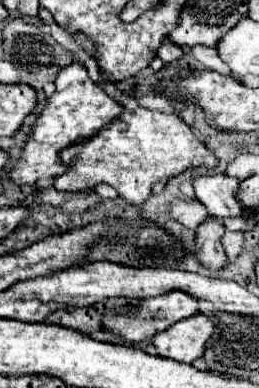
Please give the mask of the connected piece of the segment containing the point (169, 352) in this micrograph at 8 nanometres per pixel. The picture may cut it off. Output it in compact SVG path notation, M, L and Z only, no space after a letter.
M195 314L191 318L175 322L171 328L155 334L151 344L161 358L191 364L205 352L205 342L211 338L215 328L215 316Z

